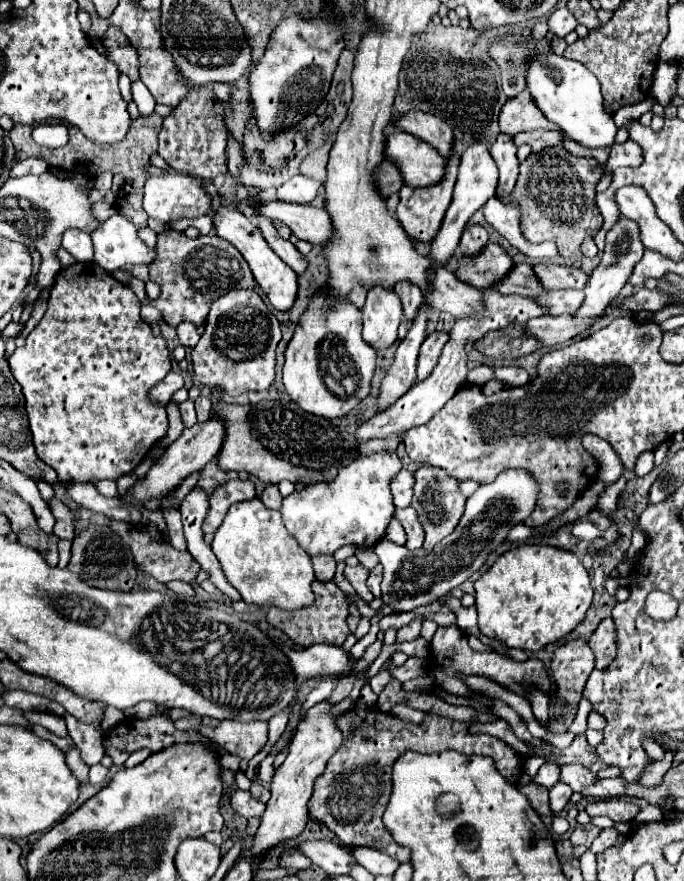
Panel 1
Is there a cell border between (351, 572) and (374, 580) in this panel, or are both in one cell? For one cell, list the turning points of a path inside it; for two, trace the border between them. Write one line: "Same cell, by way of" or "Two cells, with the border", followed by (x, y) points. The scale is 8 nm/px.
Two cells, with the border (370, 571), (369, 577), (366, 581), (366, 585), (367, 588), (369, 588), (369, 590), (373, 593), (374, 598)

